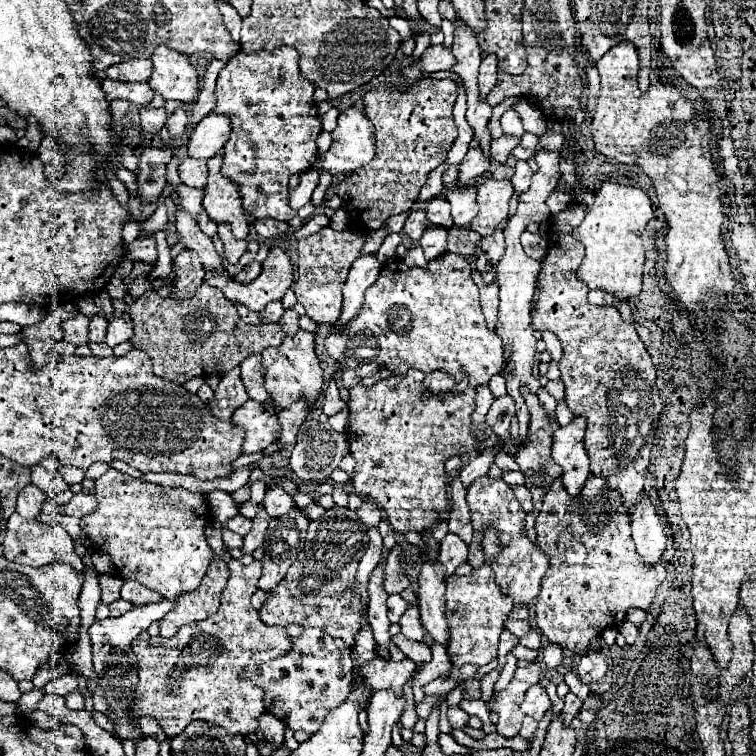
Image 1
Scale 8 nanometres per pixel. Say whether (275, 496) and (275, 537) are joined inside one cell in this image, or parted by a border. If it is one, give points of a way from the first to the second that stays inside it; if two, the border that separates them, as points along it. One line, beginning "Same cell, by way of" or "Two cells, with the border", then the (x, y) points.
Two cells, with the border (271, 517), (285, 516), (290, 511), (290, 508), (297, 507)

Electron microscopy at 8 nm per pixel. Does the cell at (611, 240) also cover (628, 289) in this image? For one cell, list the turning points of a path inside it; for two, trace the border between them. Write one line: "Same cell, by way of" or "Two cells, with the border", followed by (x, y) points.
Same cell, by way of (618, 263)

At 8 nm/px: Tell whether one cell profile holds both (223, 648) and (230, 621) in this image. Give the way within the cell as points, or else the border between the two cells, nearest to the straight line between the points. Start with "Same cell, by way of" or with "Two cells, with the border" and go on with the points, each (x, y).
Same cell, by way of (223, 636)

